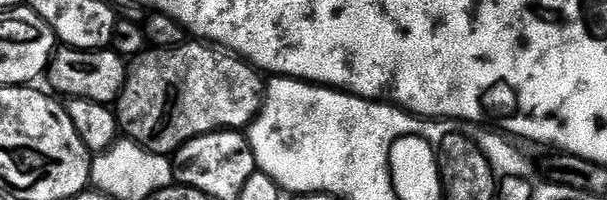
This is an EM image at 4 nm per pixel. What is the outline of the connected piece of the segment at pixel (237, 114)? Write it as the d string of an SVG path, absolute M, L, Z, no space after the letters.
M187 41L179 47L143 50L129 64L126 84L116 100L116 114L121 134L152 153L173 156L188 141L213 131L249 128L258 116L264 98L264 75L244 59L202 41Z

